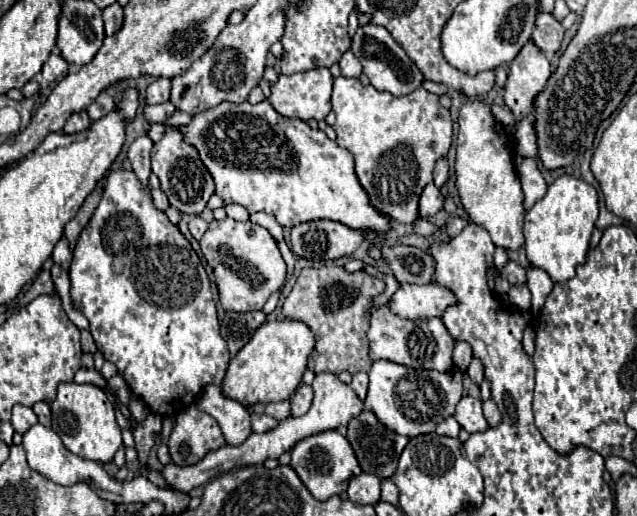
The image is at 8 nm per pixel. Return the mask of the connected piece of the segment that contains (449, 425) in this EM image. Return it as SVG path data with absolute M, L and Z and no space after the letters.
M448 417L448 419L444 419L442 423L438 423L438 425L436 425L436 433L438 433L438 435L458 437L458 431L460 431L460 425L458 425L456 417Z

